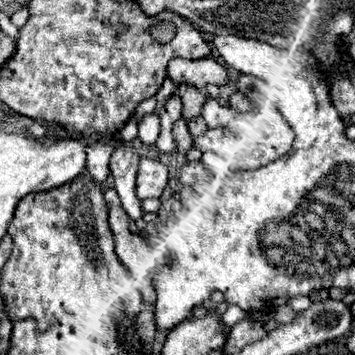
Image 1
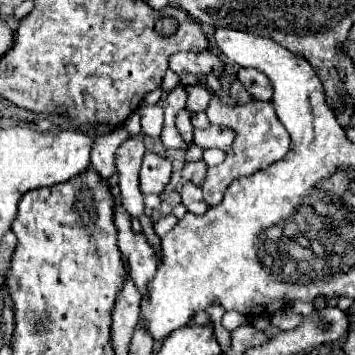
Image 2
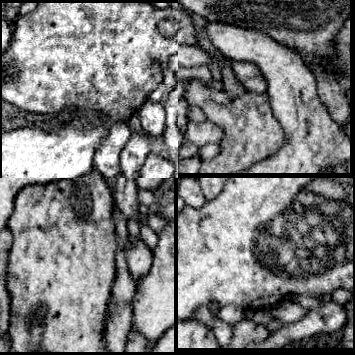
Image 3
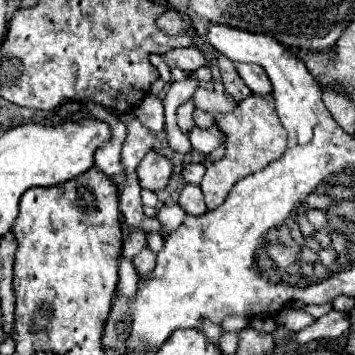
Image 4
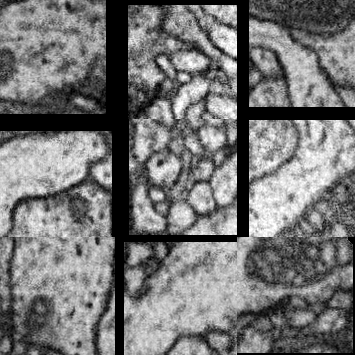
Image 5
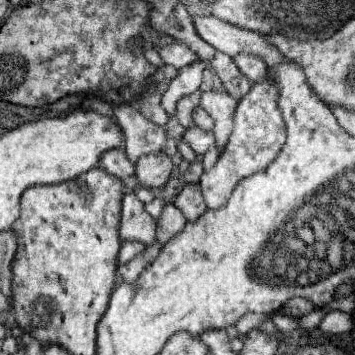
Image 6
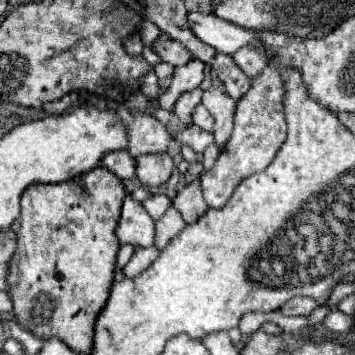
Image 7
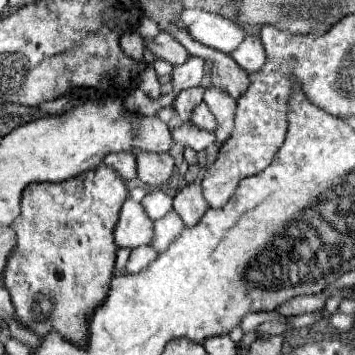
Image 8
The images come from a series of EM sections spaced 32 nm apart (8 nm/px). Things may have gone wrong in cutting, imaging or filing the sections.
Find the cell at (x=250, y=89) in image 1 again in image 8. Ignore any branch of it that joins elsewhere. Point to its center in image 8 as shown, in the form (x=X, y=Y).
(x=251, y=56)

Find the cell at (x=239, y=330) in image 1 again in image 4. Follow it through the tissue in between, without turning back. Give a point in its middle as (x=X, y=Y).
(x=253, y=346)

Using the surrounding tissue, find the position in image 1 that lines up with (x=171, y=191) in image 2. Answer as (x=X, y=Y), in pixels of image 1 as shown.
(x=169, y=196)

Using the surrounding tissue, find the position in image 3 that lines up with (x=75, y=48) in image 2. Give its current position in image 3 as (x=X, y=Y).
(x=76, y=50)

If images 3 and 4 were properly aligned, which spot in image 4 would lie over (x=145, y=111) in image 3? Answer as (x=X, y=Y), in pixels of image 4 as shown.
(x=144, y=109)

